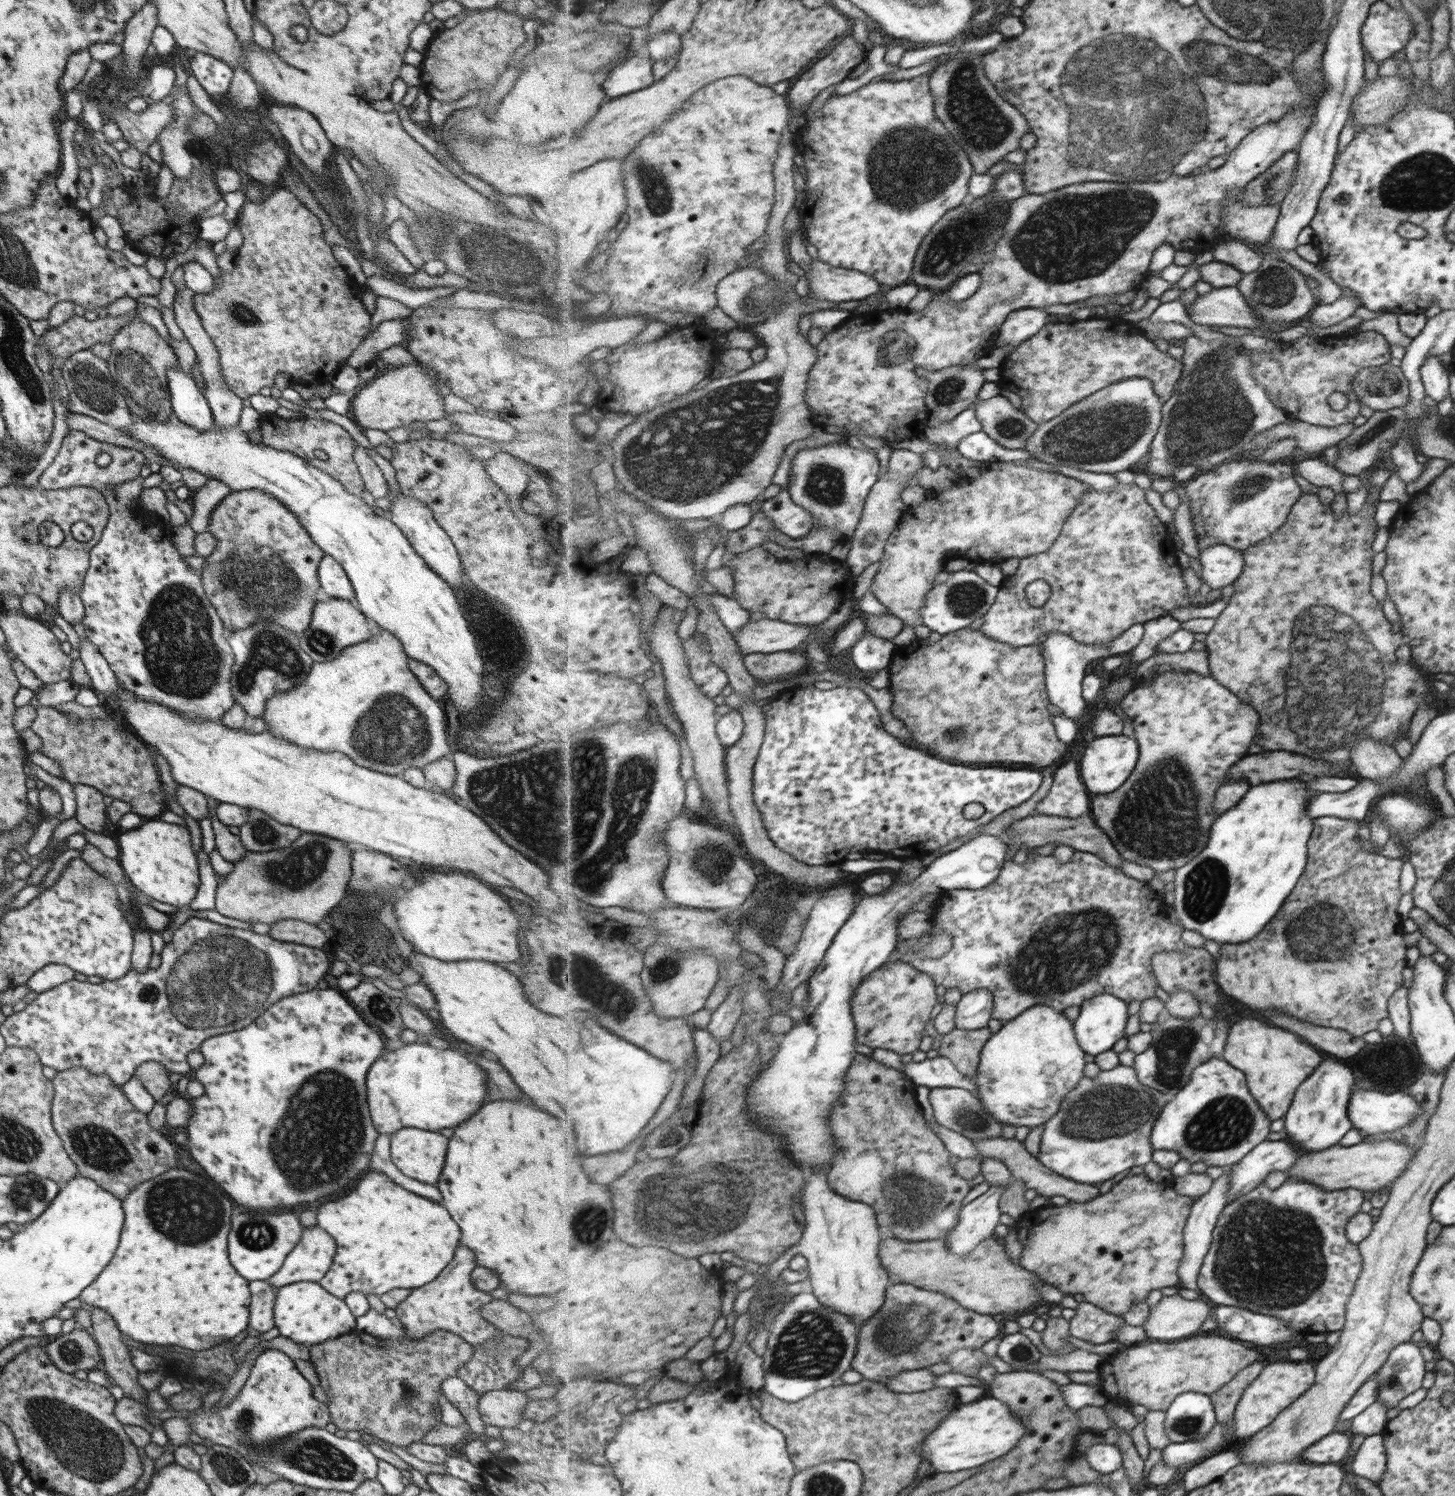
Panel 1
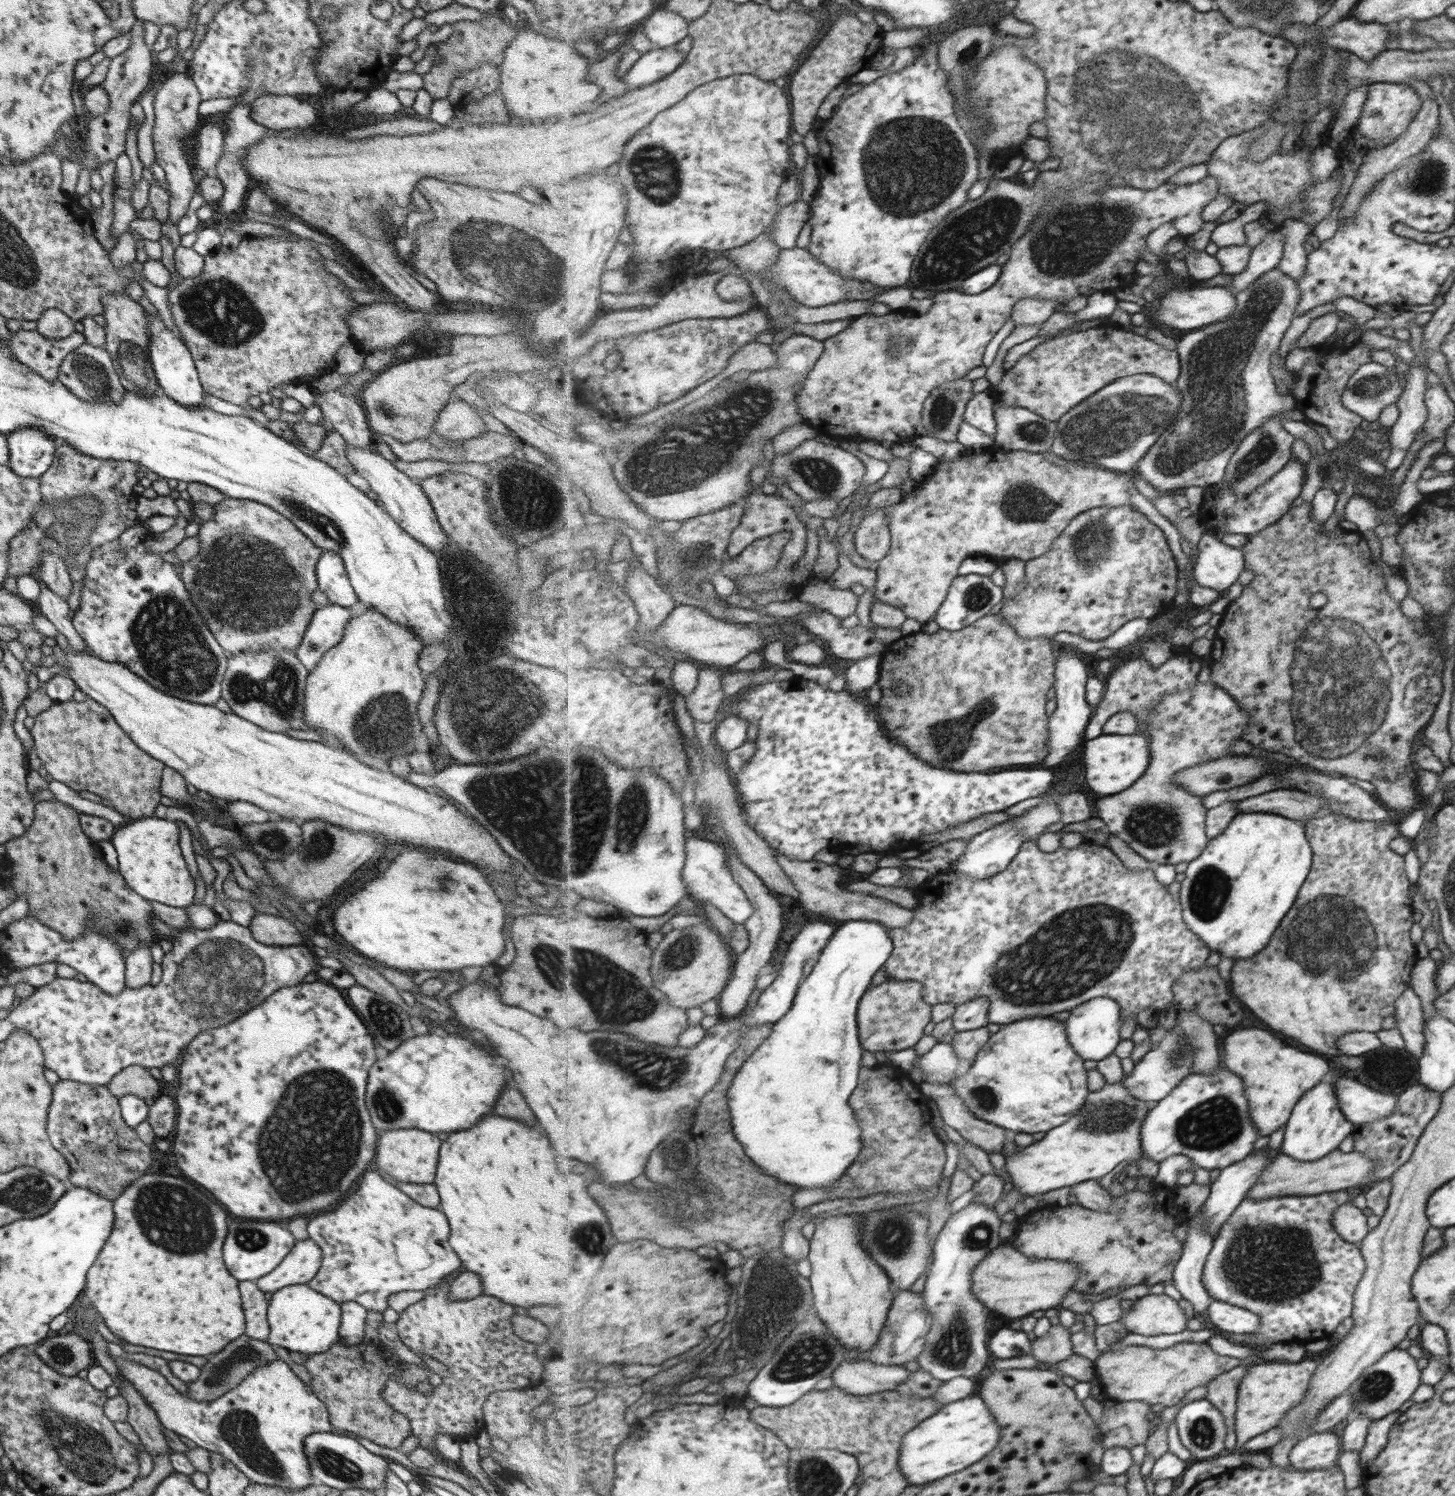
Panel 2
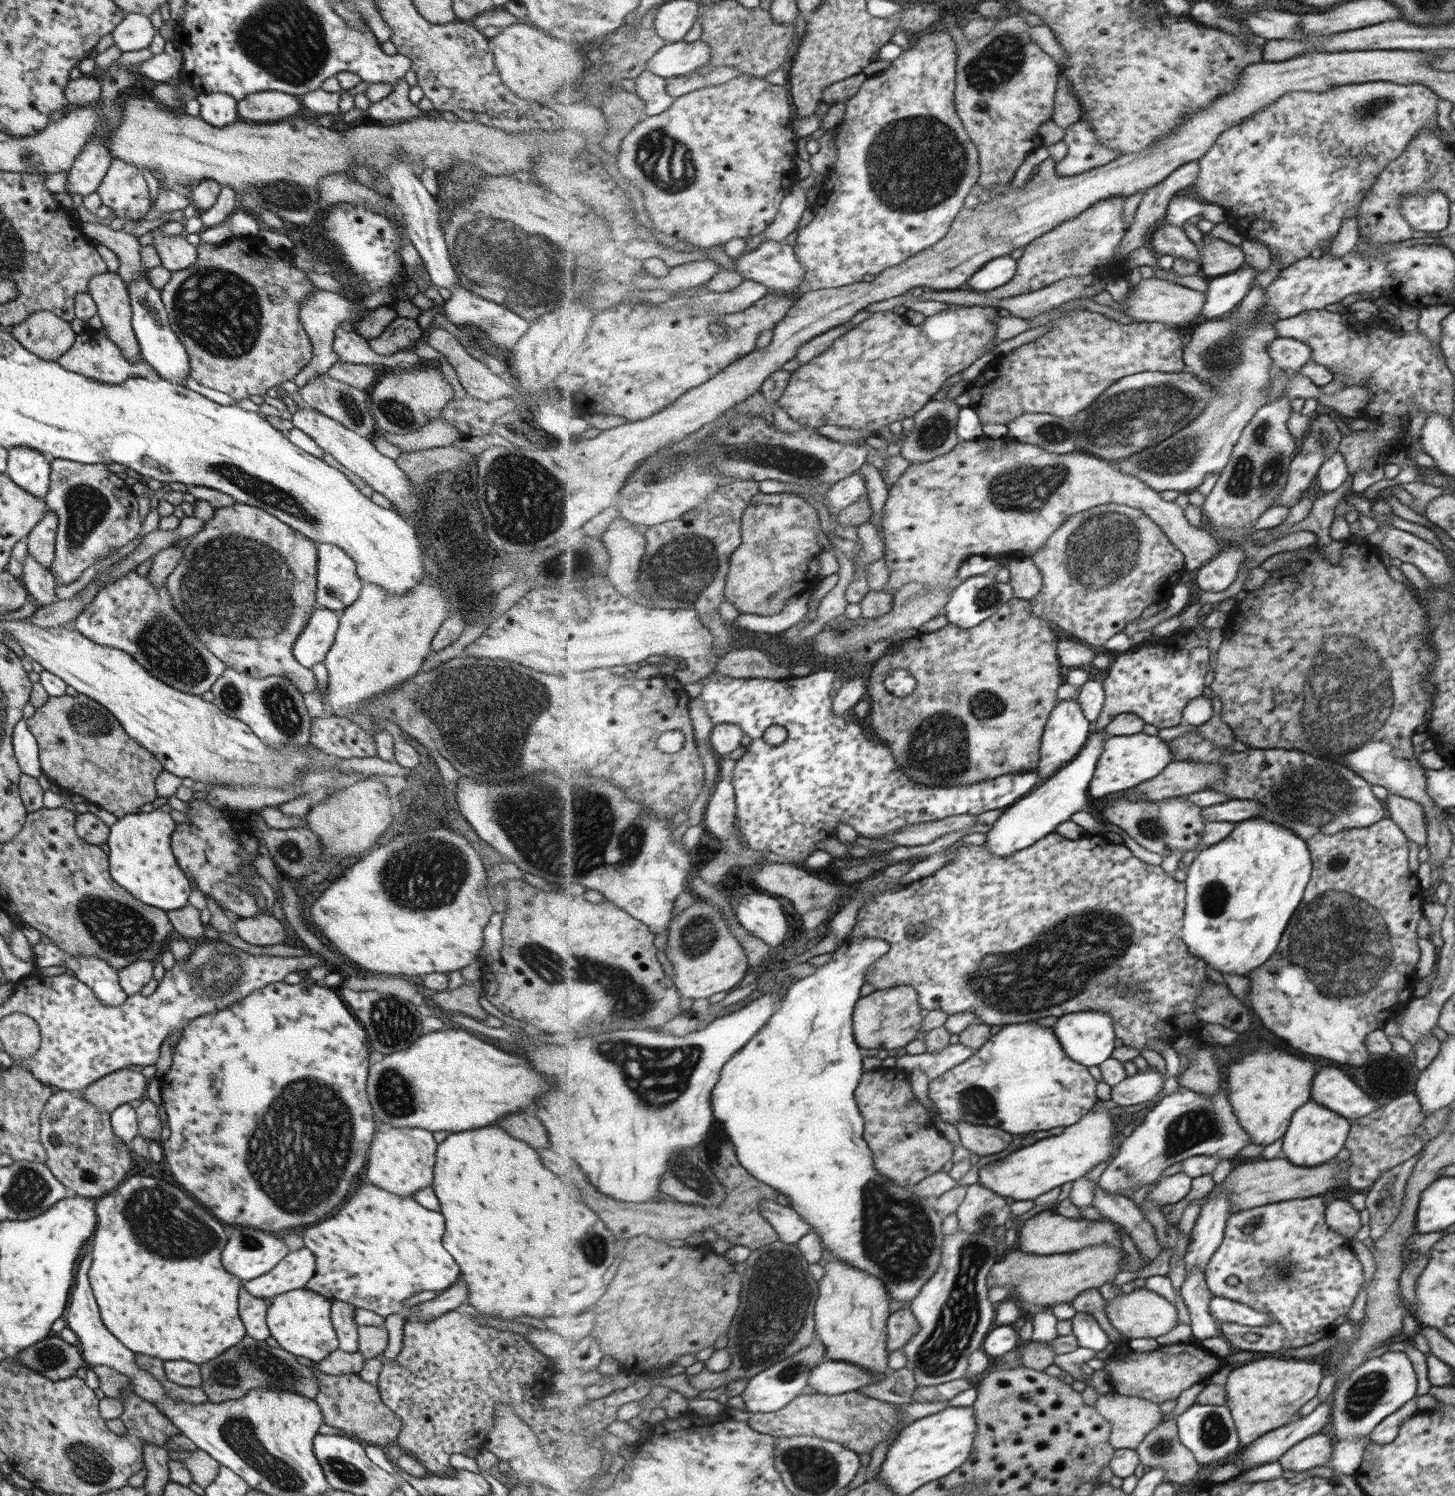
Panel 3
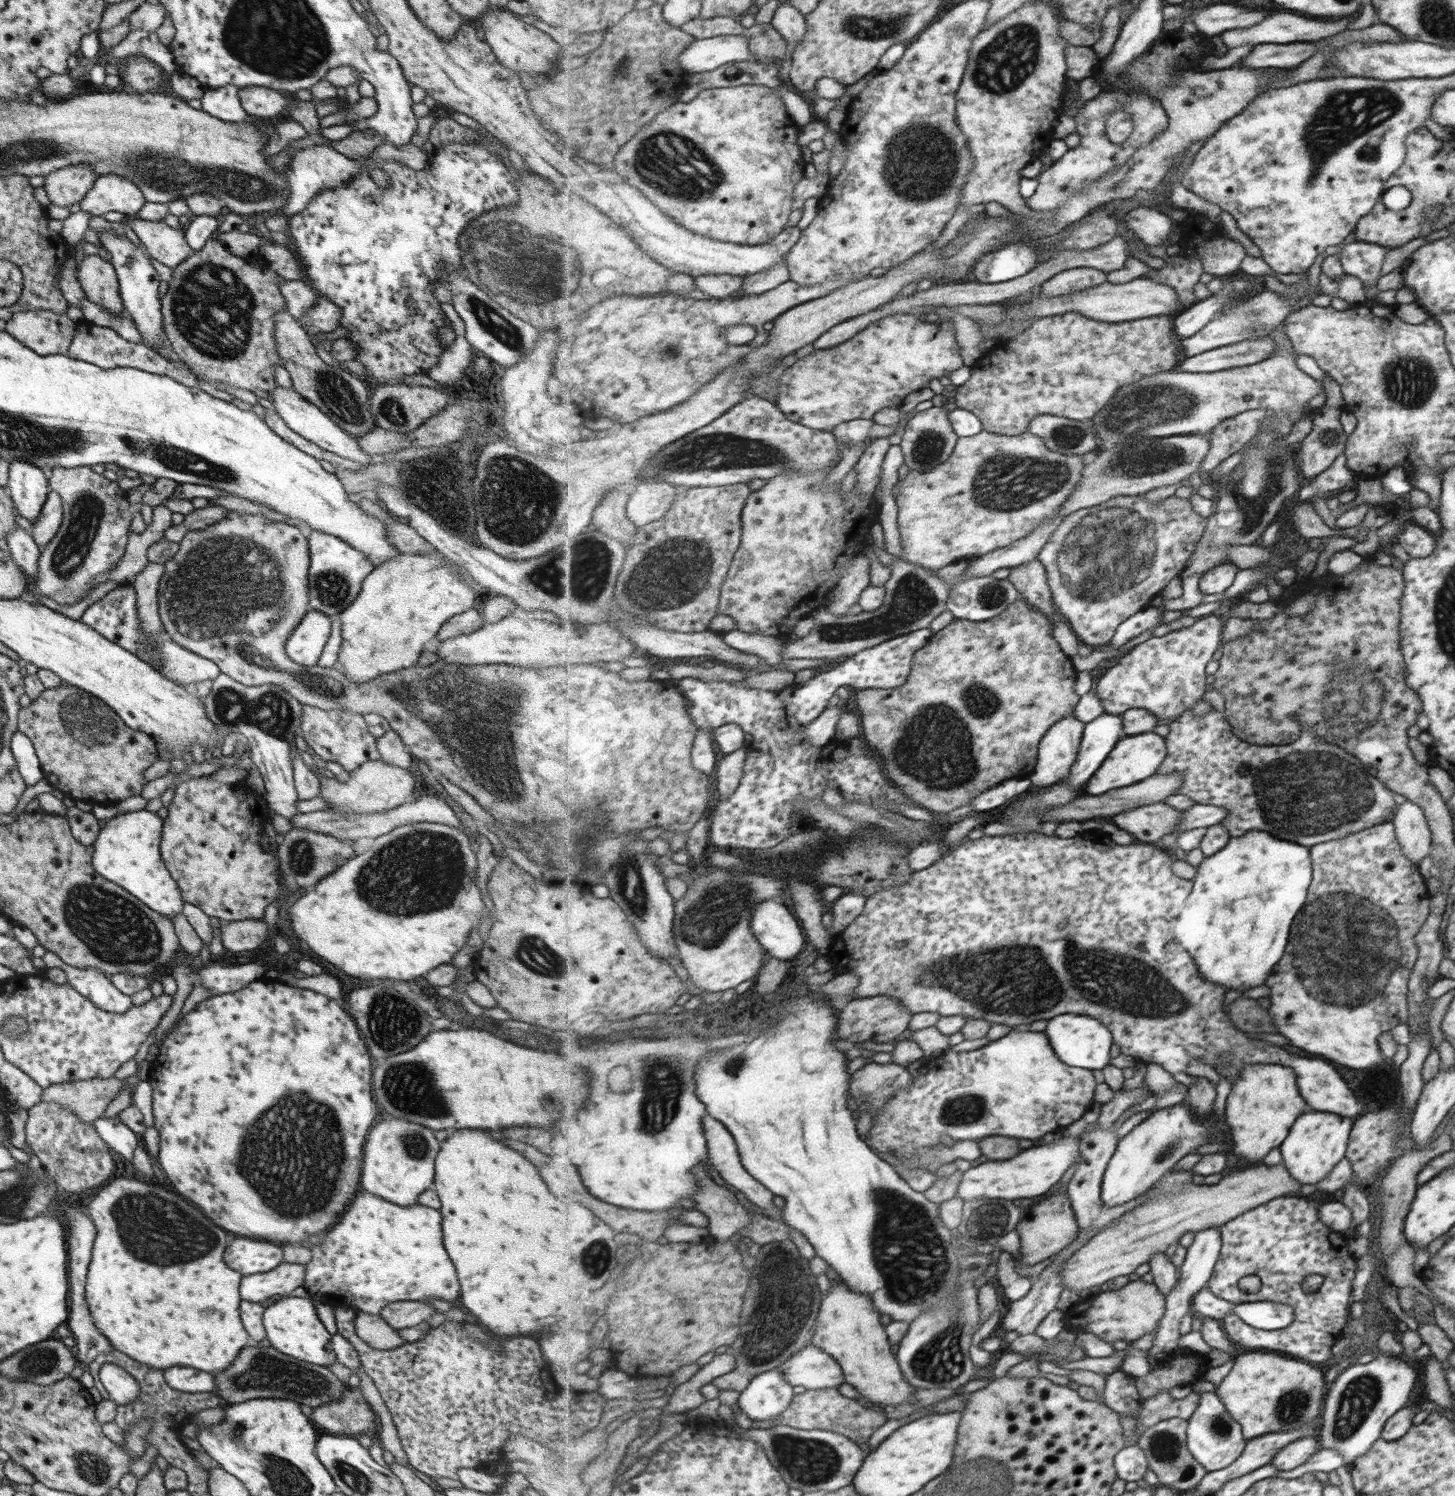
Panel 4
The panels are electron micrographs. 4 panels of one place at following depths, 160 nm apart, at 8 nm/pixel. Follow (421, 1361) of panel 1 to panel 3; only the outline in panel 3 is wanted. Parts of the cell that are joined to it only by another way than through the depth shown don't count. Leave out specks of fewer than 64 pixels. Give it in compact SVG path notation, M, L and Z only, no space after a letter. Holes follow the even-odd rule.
M311 1366L311 1369L319 1382L318 1394L314 1399L321 1408L324 1424L355 1434L365 1444L383 1447L397 1440L403 1422L384 1404L378 1387L370 1385L356 1373L332 1375L320 1371L316 1366Z

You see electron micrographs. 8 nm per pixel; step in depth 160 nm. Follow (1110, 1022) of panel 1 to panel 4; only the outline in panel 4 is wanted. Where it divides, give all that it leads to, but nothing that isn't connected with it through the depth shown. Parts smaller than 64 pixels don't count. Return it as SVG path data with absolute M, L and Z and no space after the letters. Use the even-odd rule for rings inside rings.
M1062 1014L1049 1021L1046 1034L1051 1038L1059 1057L1080 1069L1104 1070L1112 1062L1115 1034L1107 1023L1092 1015Z

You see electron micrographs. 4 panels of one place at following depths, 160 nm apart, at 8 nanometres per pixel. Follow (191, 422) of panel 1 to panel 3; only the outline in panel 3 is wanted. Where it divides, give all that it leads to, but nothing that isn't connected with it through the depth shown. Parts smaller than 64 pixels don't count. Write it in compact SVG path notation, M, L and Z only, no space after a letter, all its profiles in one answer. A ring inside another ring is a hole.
M144 269L140 280L128 285L128 296L132 305L131 325L133 326L142 358L166 382L182 385L190 374L190 358L186 347L178 335L171 329L167 310L161 300L161 292L152 287L150 278Z

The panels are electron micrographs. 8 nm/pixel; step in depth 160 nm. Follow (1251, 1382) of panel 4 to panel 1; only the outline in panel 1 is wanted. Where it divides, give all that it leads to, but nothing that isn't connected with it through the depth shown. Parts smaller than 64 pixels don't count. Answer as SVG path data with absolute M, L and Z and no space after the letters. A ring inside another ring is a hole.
M1274 1362L1268 1364L1262 1374L1246 1388L1242 1394L1234 1413L1234 1427L1236 1438L1254 1437L1264 1428L1272 1424L1274 1418L1288 1408L1300 1394L1308 1390L1308 1386L1314 1385L1314 1366L1306 1362Z

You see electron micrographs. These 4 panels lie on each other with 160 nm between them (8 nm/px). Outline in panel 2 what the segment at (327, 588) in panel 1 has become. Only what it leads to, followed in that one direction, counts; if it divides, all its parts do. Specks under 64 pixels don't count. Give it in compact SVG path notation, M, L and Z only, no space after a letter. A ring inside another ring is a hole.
M333 550L323 551L318 559L317 585L318 590L324 592L332 604L350 609L358 601L343 560Z

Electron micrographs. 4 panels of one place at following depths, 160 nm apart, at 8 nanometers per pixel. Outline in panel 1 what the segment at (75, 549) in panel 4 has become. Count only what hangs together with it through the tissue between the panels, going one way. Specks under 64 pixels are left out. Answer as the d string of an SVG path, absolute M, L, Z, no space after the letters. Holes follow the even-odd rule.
M71 430L70 435L65 435L57 455L52 464L44 469L38 479L38 487L44 490L58 490L76 486L92 487L99 490L103 496L106 491L111 491L114 485L122 484L127 480L140 477L140 469L147 458L134 449L116 446L110 442L90 438L82 431ZM98 454L110 454L111 462L107 466L98 466L94 460Z

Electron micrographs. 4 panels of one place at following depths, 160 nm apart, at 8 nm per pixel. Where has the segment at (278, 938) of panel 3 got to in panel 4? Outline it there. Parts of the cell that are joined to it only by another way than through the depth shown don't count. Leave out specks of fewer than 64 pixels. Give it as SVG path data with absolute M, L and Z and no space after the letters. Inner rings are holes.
M246 919L241 921L222 921L223 946L232 952L256 950L264 946L264 940L272 932L262 919Z

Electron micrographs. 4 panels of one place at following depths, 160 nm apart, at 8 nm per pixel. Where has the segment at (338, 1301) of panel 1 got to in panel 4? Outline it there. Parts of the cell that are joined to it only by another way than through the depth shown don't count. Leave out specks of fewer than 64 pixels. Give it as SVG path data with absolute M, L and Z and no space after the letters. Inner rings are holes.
M303 1292L282 1296L279 1301L269 1305L263 1313L263 1325L265 1326L265 1338L268 1338L271 1346L282 1354L320 1366L328 1366L336 1361L331 1341L333 1335L328 1333L318 1318L313 1297Z

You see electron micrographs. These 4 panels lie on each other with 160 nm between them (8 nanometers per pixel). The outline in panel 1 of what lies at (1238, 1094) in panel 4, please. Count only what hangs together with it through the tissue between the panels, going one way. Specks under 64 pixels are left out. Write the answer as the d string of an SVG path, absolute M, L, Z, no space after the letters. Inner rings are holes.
M1252 1018L1240 1020L1232 1026L1232 1038L1228 1038L1227 1048L1224 1058L1233 1067L1240 1066L1239 1069L1248 1074L1246 1079L1248 1086L1252 1086L1251 1093L1272 1120L1287 1114L1300 1082L1306 1080L1308 1074L1312 1074L1312 1070L1322 1062L1322 1056L1318 1056L1318 1052L1298 1036Z

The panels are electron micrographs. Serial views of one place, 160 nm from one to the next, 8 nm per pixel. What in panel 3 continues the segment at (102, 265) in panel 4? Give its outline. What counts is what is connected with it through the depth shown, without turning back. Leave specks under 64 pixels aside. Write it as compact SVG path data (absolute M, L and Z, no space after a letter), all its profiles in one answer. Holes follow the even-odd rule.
M106 271L92 277L88 284L88 293L94 303L97 305L97 314L100 316L103 327L103 333L120 348L122 357L128 363L136 363L140 359L140 347L131 325L132 305L130 304L130 296L128 296L128 287L120 278L118 273Z

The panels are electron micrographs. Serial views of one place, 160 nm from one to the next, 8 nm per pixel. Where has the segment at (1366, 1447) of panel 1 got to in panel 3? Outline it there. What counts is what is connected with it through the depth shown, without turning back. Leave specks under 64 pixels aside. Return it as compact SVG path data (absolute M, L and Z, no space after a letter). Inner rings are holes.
M1416 1397L1406 1401L1396 1412L1383 1418L1376 1428L1369 1432L1369 1440L1378 1444L1390 1444L1398 1436L1403 1422L1419 1413L1420 1410L1416 1407Z

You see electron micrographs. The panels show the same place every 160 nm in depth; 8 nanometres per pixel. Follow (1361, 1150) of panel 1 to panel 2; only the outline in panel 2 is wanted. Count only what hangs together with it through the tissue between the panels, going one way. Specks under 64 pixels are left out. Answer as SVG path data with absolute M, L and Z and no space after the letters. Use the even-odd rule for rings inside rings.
M1339 1148L1313 1161L1300 1161L1284 1153L1276 1153L1276 1157L1263 1170L1256 1185L1250 1189L1248 1200L1266 1200L1274 1196L1316 1196L1323 1193L1336 1193L1347 1188L1367 1185L1368 1177L1375 1172L1377 1162L1361 1153L1361 1149L1342 1152Z

